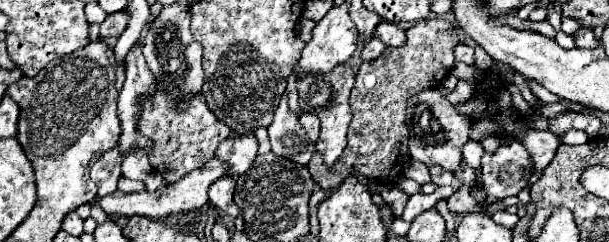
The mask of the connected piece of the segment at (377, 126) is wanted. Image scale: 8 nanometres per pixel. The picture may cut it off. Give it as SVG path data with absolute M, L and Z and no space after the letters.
M426 18L416 22L406 30L406 44L400 48L386 48L376 60L364 62L356 74L356 82L350 94L350 108L352 108L352 122L348 128L348 144L340 158L336 160L332 168L326 168L320 154L314 156L307 167L315 182L318 182L324 190L334 190L342 184L342 180L350 174L362 174L366 178L396 178L402 174L402 170L408 164L408 128L406 128L406 102L408 96L414 96L416 92L422 92L426 88L438 86L452 70L454 66L454 48L460 42L456 26L444 18Z

